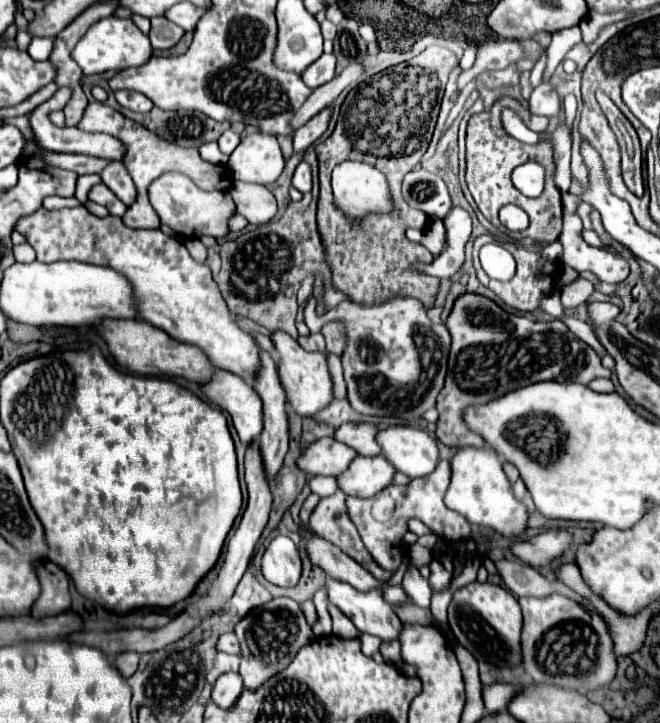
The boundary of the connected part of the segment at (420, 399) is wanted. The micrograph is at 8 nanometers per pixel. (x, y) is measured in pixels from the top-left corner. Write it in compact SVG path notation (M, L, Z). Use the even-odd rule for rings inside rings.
M392 298L380 306L358 306L350 300L340 302L336 308L326 312L324 322L342 322L346 328L346 348L342 352L344 378L348 384L348 402L354 410L370 416L394 416L404 422L420 420L422 412L436 406L436 396L444 386L450 332L446 324L434 324L416 298Z

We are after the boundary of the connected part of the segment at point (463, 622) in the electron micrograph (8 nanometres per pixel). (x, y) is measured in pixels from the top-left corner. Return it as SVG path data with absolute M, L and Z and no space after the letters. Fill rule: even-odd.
M472 582L454 592L448 606L448 624L456 640L468 648L476 660L486 660L500 668L522 664L520 656L520 630L522 614L516 598L502 586L490 582Z

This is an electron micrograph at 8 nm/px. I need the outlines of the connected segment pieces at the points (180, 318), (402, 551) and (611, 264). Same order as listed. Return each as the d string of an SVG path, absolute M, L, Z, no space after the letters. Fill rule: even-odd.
M84 206L54 212L38 208L32 216L18 220L14 230L26 236L28 244L36 250L36 260L40 262L76 260L94 266L108 266L120 272L136 290L136 300L140 300L140 318L144 322L150 322L184 344L200 348L214 366L230 370L244 380L254 380L258 370L258 346L254 338L228 314L210 268L196 262L182 242L166 236L162 230L128 228L118 216L98 218Z
M440 460L436 470L424 478L414 478L406 486L390 484L374 498L354 498L350 496L346 500L348 514L352 522L356 524L368 552L376 560L376 564L388 572L396 572L400 564L406 558L406 546L404 546L404 534L408 532L408 518L418 518L422 522L452 522L456 526L456 540L470 538L470 524L460 516L458 512L452 512L444 504L444 492L450 484L450 462Z
M564 214L564 228L560 234L560 242L564 246L562 262L572 266L576 272L592 270L600 280L608 284L620 284L630 272L628 262L622 256L586 244L580 232L582 222L578 214Z

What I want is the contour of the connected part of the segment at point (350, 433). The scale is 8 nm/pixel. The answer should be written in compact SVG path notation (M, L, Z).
M346 422L340 428L336 428L334 440L348 444L360 456L376 456L376 454L380 454L380 446L376 444L376 432L378 432L378 428L374 424Z

